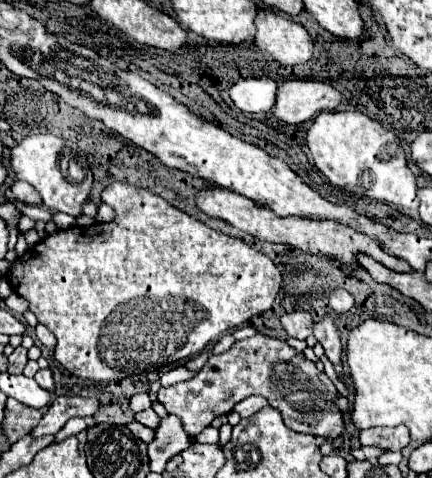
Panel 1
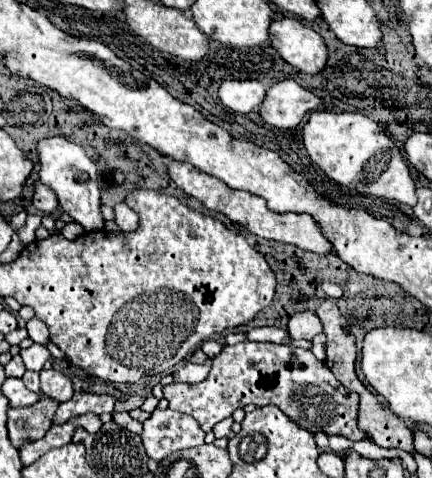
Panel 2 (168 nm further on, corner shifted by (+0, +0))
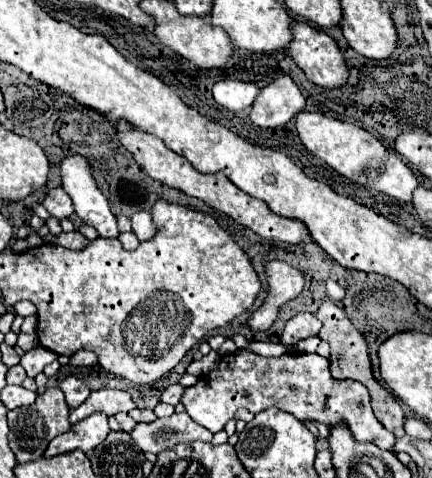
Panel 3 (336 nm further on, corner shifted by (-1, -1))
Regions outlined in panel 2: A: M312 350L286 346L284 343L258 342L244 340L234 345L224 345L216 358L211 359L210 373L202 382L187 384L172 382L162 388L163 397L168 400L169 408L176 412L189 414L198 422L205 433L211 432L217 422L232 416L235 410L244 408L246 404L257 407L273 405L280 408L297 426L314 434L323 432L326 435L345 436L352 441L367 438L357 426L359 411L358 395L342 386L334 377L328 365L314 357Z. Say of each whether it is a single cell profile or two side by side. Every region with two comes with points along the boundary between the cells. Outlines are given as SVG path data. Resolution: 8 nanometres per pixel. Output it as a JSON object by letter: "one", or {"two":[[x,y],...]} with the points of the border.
{"A":"one"}

